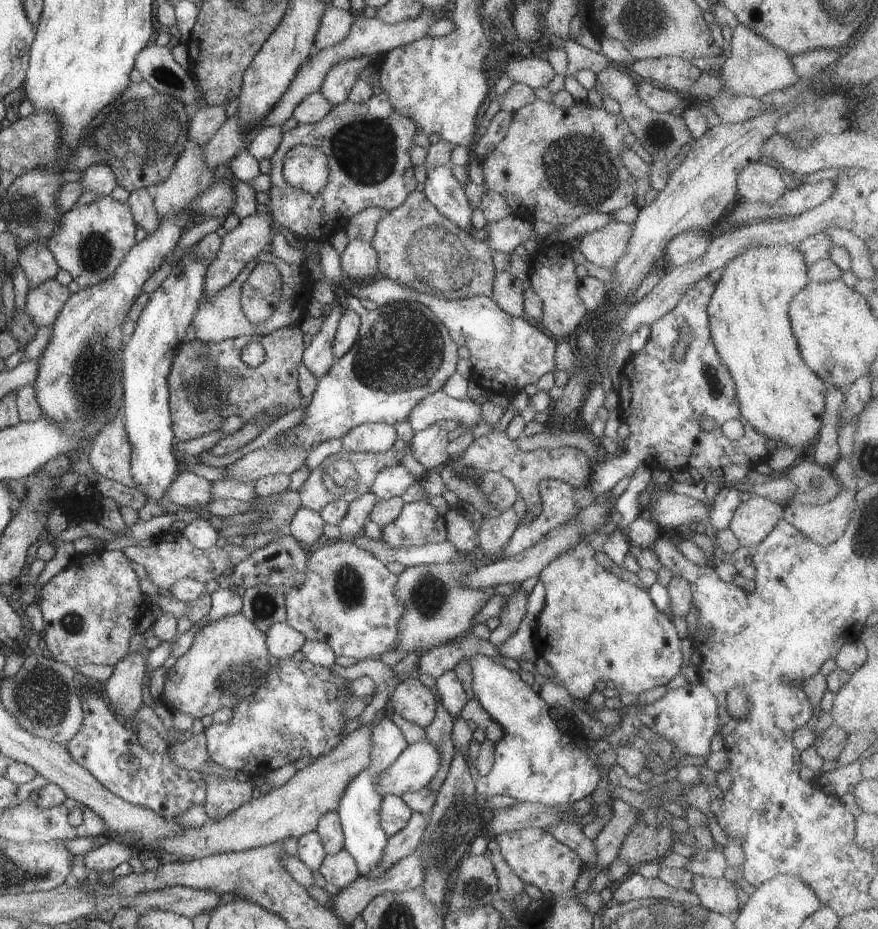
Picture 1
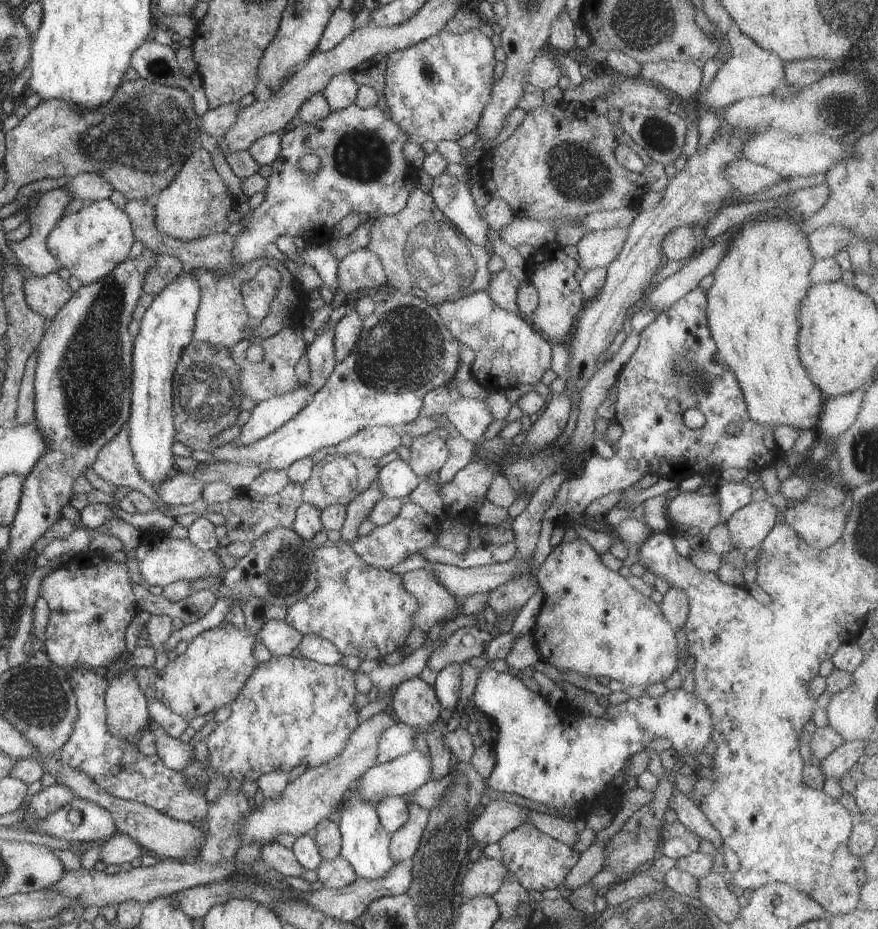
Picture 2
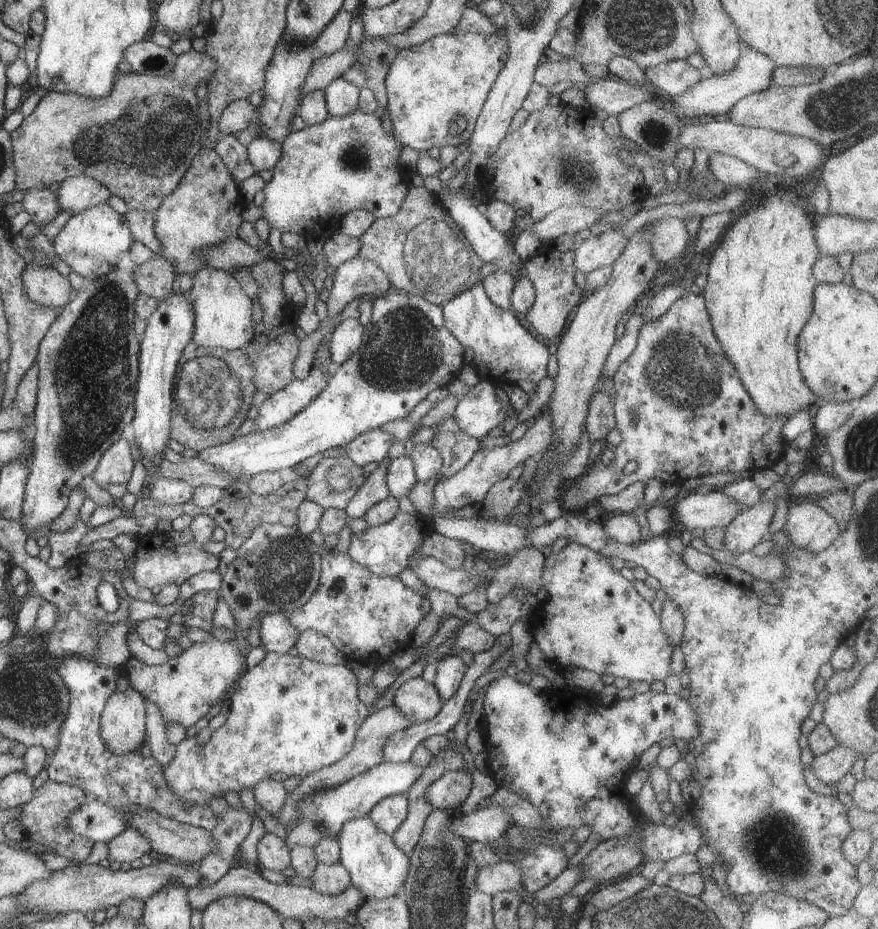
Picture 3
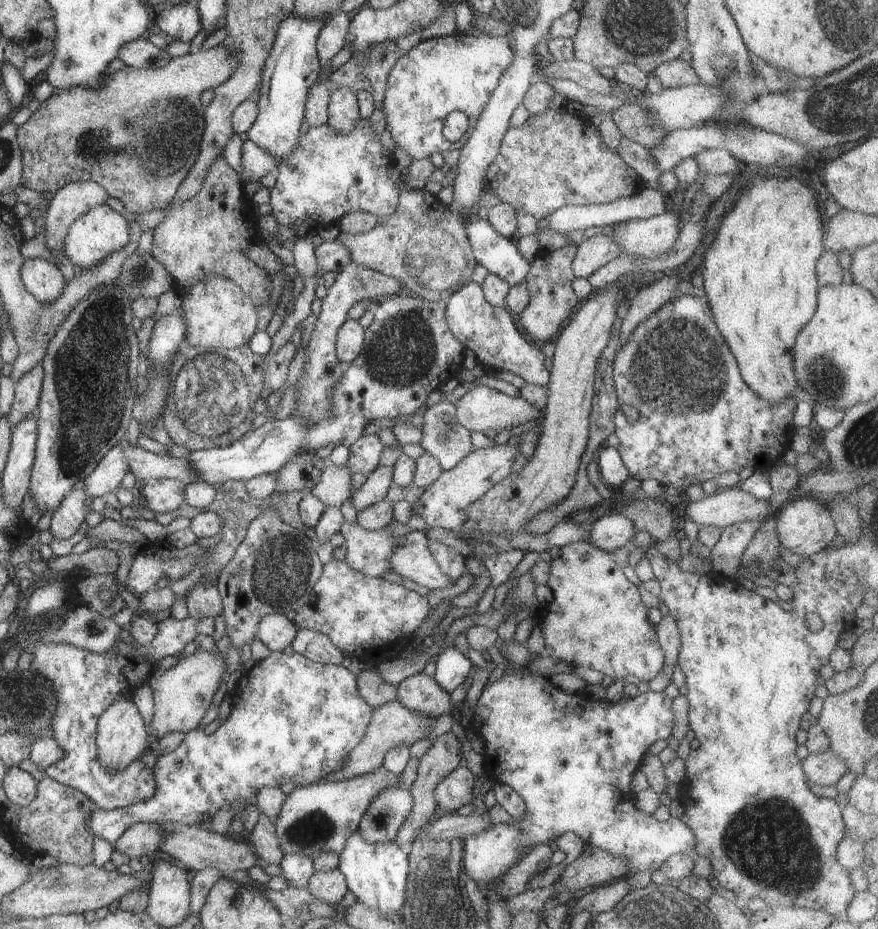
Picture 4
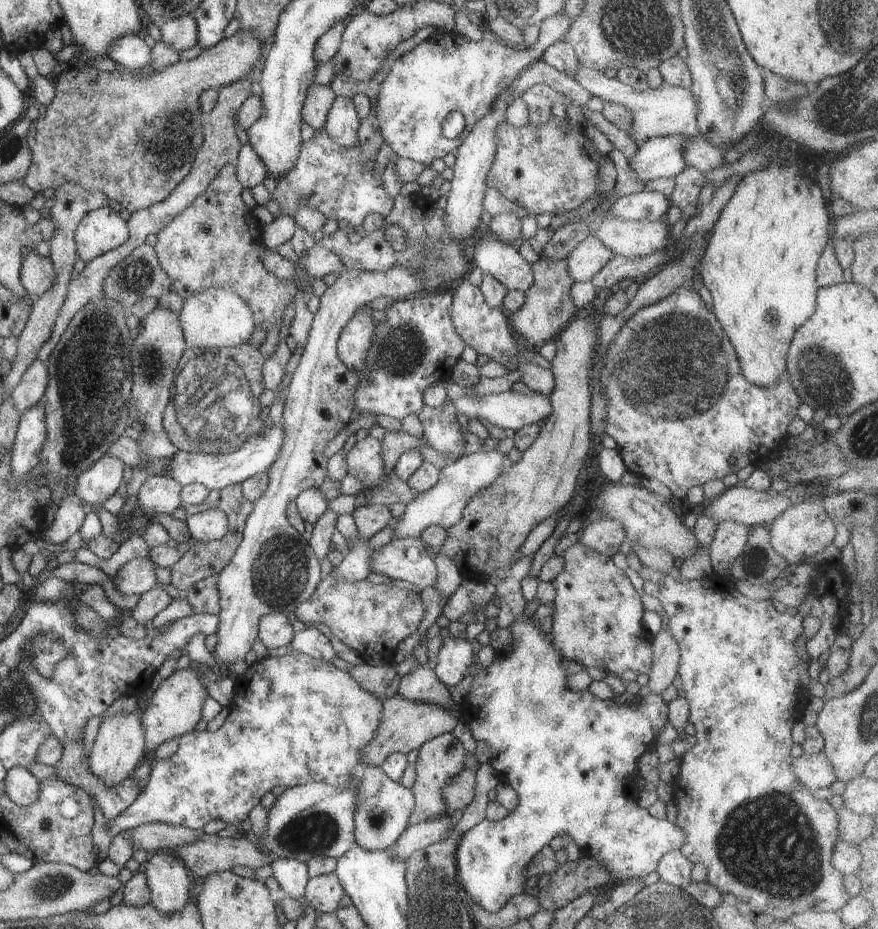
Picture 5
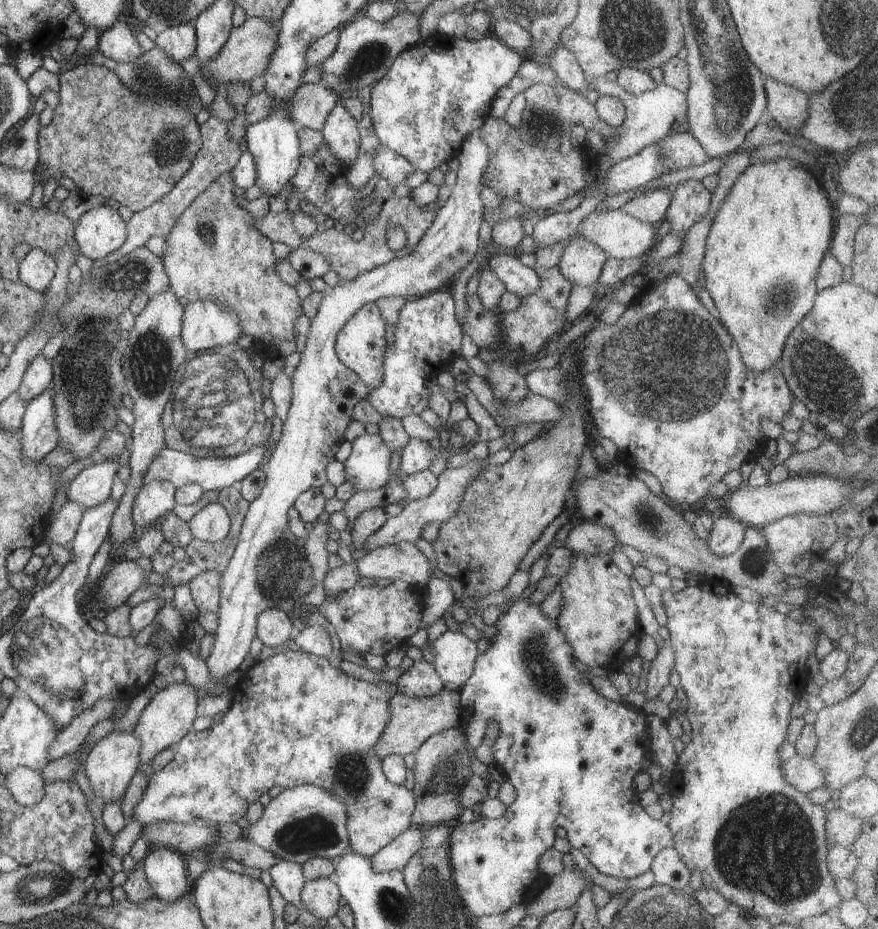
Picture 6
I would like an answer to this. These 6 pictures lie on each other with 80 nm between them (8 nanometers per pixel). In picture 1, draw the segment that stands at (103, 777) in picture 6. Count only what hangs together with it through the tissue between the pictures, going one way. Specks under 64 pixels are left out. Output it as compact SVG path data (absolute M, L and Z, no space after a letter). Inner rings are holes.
M134 652L115 664L114 672L104 684L102 693L110 701L116 716L124 726L134 725L132 716L145 706L142 690L148 678L144 676L144 672L146 672L144 662Z

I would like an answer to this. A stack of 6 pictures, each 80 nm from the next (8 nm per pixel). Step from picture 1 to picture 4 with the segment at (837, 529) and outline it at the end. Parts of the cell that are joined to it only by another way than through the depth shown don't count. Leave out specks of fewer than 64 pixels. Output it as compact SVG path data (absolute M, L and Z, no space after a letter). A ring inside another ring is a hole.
M796 496L790 500L788 506L779 512L776 524L779 546L805 557L826 549L838 536L831 512L823 503L808 496Z

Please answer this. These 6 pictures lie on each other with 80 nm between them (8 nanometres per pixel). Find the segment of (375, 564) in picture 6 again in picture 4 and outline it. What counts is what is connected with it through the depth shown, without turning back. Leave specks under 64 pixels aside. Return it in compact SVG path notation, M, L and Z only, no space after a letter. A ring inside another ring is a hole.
M423 531L404 534L399 547L389 558L389 563L392 573L430 590L449 588L456 582L442 574L439 564L430 552L429 540Z

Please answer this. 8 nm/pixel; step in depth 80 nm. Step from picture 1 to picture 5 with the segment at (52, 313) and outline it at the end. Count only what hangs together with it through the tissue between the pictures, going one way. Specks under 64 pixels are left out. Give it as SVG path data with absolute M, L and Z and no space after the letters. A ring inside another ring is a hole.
M30 251L20 267L21 283L28 295L35 301L56 284L54 261L50 257L40 256Z

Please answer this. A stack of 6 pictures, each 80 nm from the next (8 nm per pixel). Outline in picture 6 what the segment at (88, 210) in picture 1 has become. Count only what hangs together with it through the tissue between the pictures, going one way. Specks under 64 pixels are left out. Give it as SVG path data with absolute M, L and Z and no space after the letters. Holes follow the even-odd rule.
M98 206L80 216L74 238L80 254L93 261L102 260L127 241L126 224L114 208Z

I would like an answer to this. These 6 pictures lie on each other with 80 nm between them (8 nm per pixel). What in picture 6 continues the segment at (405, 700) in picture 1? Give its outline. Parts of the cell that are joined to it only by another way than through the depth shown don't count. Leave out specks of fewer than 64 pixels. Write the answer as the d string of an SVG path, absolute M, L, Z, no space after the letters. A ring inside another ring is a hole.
M426 660L414 662L410 670L406 670L398 678L396 684L397 693L412 698L428 698L440 694L447 686L438 676L438 672L432 664Z

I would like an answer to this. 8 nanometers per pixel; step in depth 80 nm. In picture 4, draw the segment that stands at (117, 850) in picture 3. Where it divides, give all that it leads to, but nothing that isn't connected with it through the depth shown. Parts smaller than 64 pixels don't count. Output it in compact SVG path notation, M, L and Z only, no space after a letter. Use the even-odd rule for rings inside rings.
M138 823L127 828L119 840L113 844L114 849L127 854L131 859L142 855L150 856L159 850L165 839L165 828L154 823Z

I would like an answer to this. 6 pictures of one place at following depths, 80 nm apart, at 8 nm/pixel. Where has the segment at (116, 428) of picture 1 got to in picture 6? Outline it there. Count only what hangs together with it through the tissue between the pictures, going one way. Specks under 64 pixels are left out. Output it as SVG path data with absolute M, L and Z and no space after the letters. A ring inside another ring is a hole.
M100 460L85 468L72 480L67 488L68 500L82 506L83 510L94 508L111 497L114 479L118 476L119 463L114 460Z

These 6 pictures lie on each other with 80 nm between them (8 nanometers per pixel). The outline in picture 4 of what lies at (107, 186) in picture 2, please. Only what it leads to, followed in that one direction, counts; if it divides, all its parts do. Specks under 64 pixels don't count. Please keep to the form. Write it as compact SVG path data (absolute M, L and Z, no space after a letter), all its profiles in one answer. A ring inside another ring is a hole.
M92 181L68 183L47 202L45 241L53 263L65 256L65 238L70 225L84 213L103 205L109 194Z

